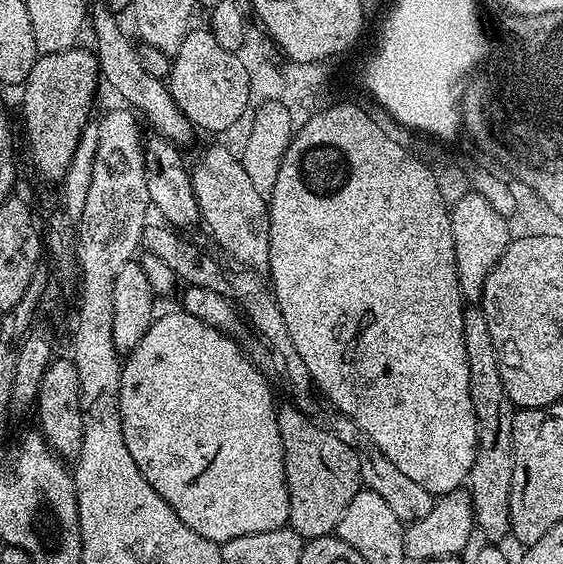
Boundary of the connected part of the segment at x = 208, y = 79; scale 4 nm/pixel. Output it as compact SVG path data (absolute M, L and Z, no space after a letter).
M191 28L184 43L180 43L180 51L172 55L172 61L174 66L170 69L170 77L168 76L170 94L176 107L180 107L180 111L188 118L195 130L202 132L203 129L206 133L222 135L228 127L232 127L238 120L247 116L246 108L249 107L250 101L252 102L248 74L237 59L236 53L224 51L224 47L220 47L220 43L216 43L216 39L210 34L209 28Z

